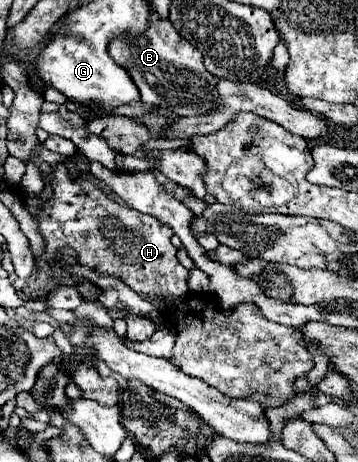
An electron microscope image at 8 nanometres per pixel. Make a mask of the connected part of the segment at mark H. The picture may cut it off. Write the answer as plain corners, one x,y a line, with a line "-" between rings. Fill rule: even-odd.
64,163
54,165
52,175
52,199
44,201
42,193
28,195
26,191
20,191
26,211
30,211
30,205
26,203
30,197
40,201
40,215
30,215
38,223
38,231
46,241
44,253
34,255
38,275
28,279
28,289
40,291
58,277
86,281
64,269
62,251
64,247
70,247
76,251
78,265
122,279
136,293
166,299
158,309
176,331
176,345
168,361
180,371
202,379
230,399
254,399
254,393
262,393
270,399
290,403
302,395
294,383
300,377
308,377
314,367
312,355
306,351
304,333
268,321
254,303
226,313
210,297
196,297
188,289
188,269
180,265
176,247
170,241
174,235
172,229
160,225
146,213
114,201
100,185
82,177
72,177

